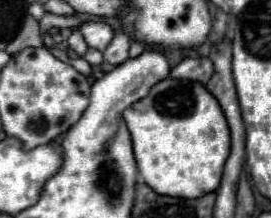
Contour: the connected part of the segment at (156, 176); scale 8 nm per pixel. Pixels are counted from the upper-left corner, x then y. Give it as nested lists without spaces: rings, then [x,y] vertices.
[[[163,79],[149,91],[147,97],[127,107],[123,117],[133,139],[133,153],[139,175],[149,187],[153,187],[153,191],[157,191],[159,195],[195,199],[219,187],[223,165],[229,157],[229,147],[231,147],[229,125],[221,111],[221,105],[201,83]]]

